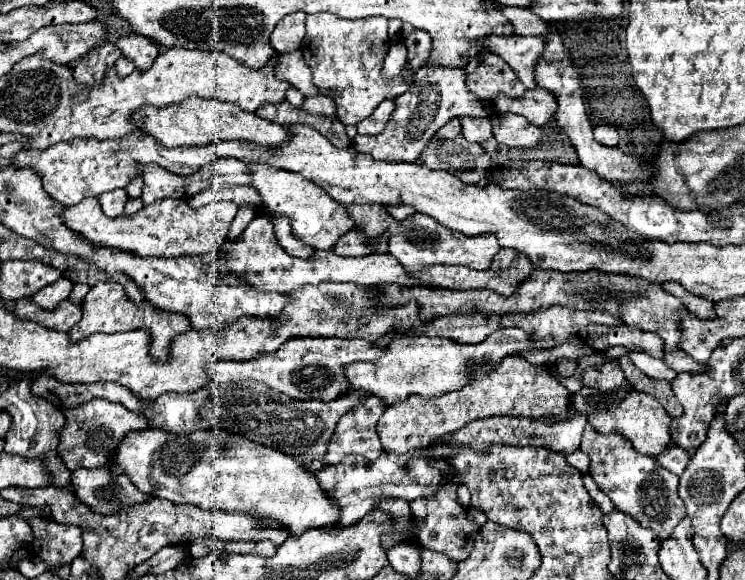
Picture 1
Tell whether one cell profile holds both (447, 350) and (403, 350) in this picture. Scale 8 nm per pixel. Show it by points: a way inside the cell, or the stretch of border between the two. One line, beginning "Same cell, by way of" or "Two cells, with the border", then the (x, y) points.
Same cell, by way of (425, 353)

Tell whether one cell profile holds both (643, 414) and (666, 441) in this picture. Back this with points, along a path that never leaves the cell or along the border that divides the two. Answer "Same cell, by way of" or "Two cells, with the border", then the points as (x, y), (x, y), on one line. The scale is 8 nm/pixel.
Same cell, by way of (651, 420)

